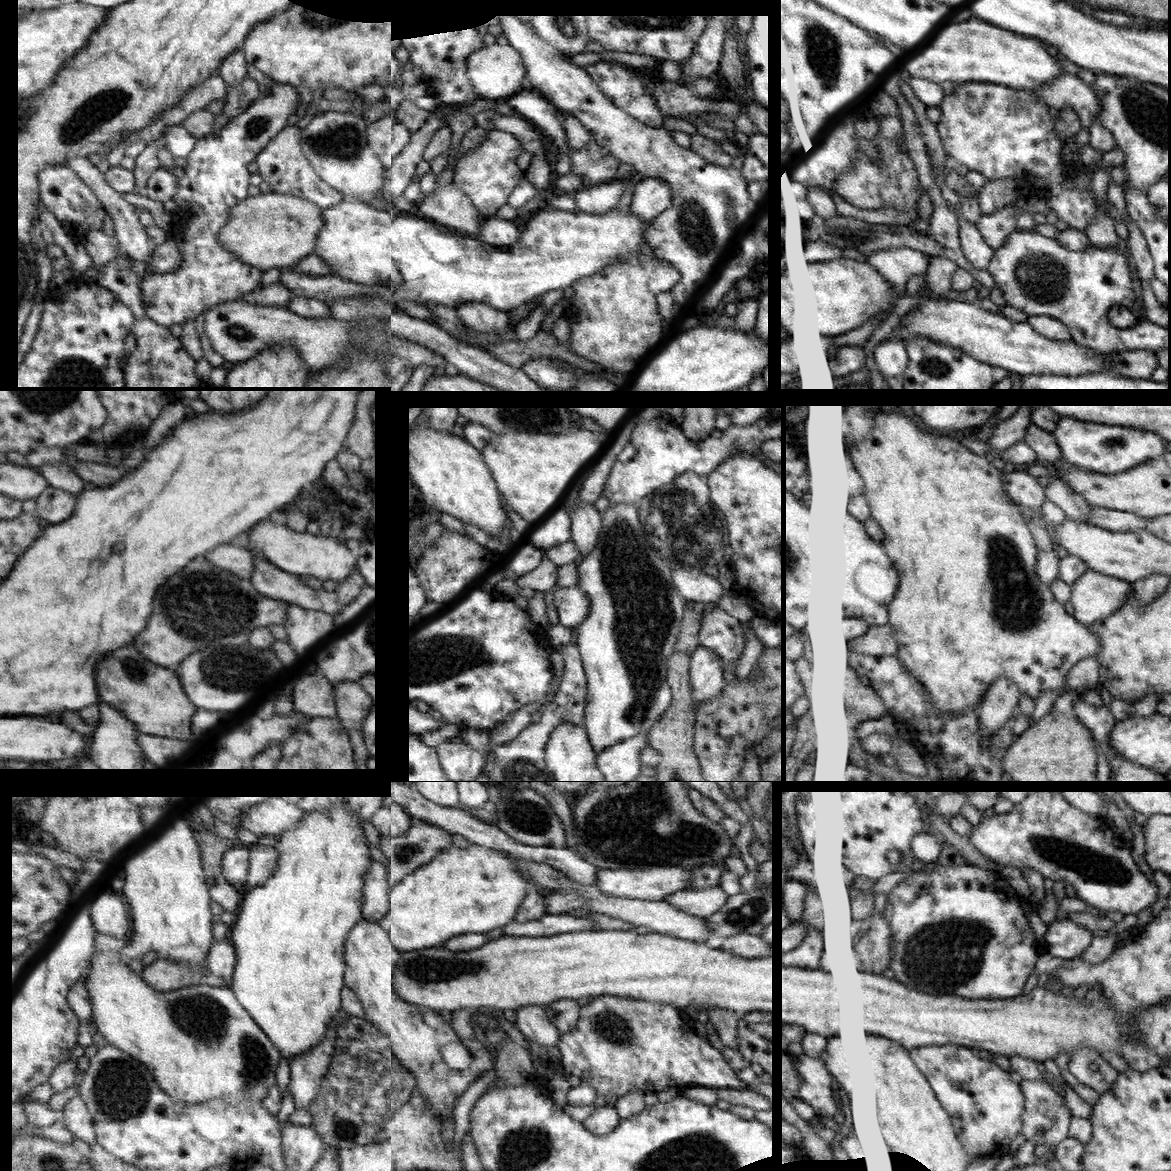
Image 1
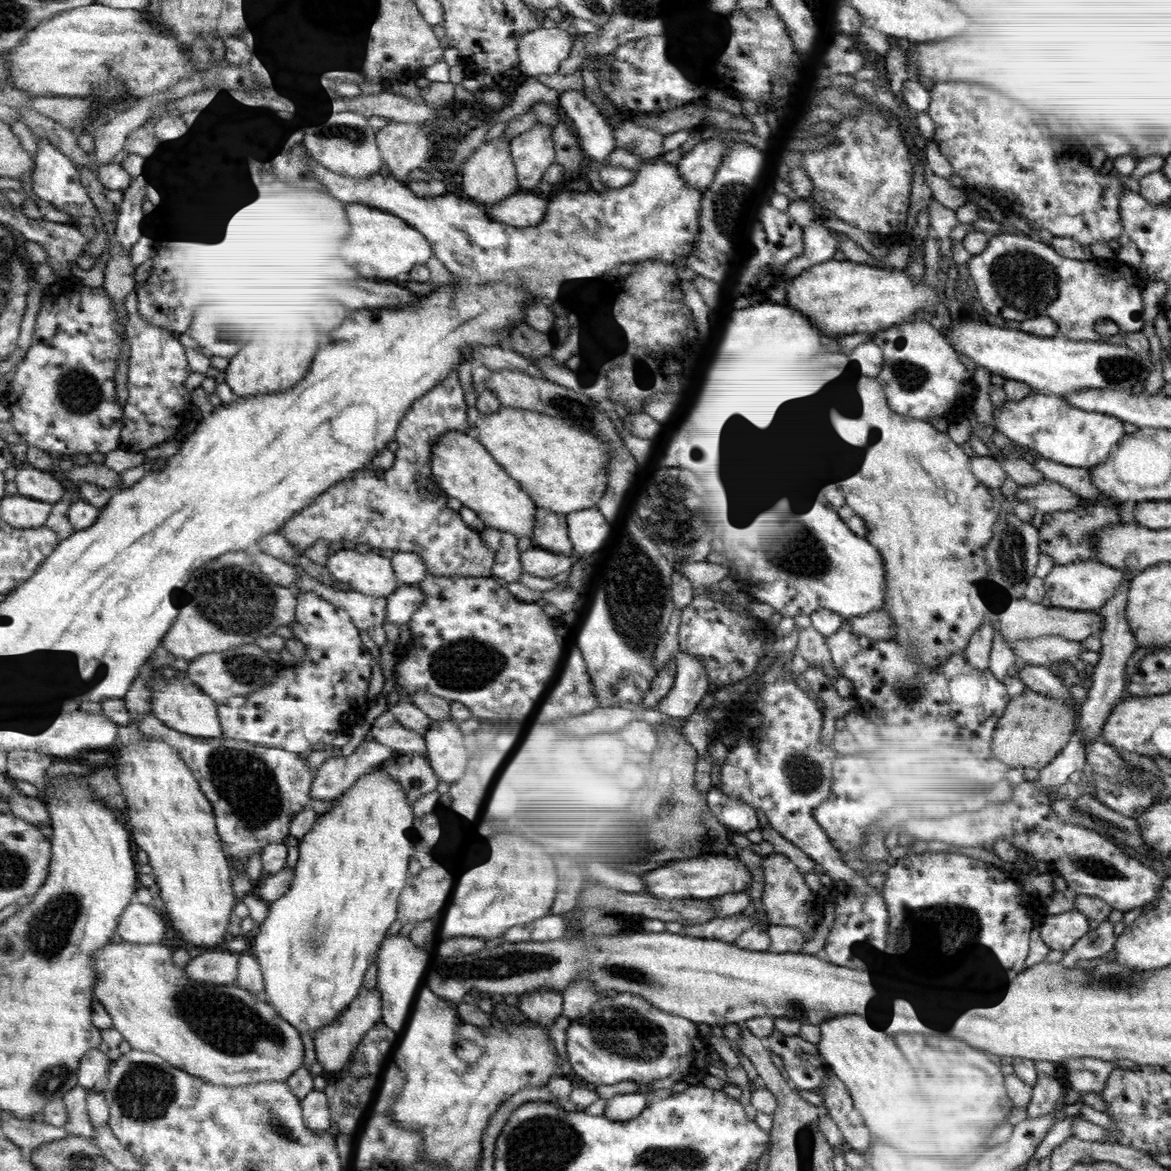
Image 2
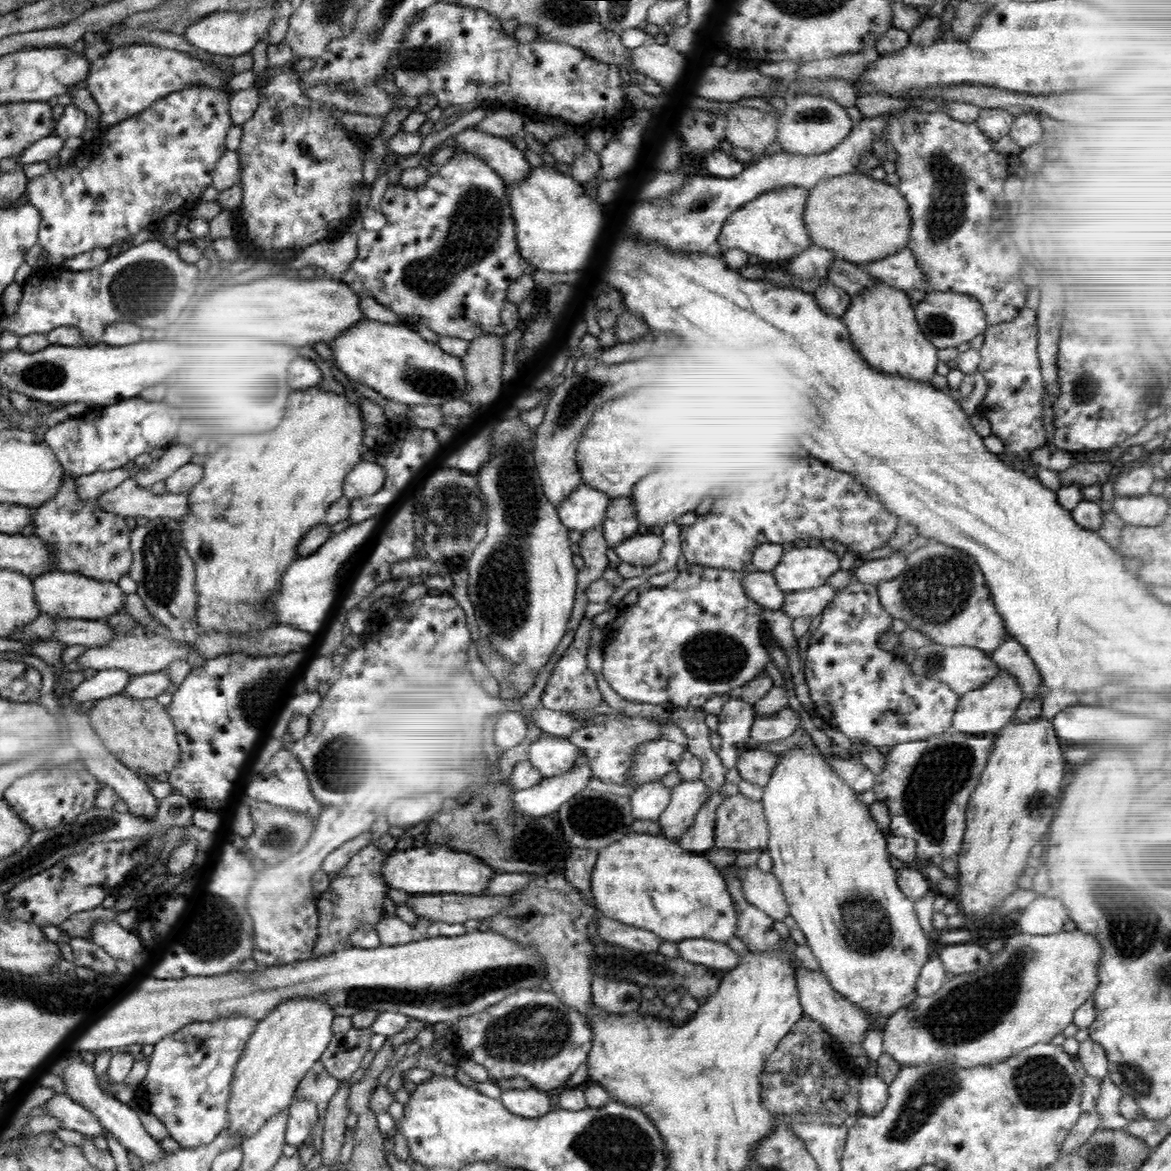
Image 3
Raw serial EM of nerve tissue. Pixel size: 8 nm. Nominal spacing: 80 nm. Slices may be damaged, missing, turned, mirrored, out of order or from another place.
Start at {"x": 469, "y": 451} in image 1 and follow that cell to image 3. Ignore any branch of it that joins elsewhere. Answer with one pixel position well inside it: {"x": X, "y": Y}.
{"x": 676, "y": 488}

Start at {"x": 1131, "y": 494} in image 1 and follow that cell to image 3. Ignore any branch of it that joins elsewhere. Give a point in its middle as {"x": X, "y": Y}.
{"x": 16, "y": 467}

